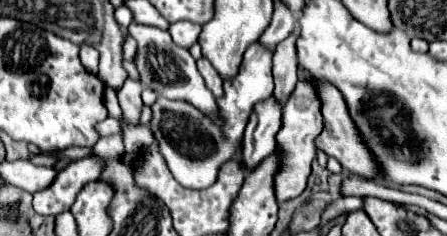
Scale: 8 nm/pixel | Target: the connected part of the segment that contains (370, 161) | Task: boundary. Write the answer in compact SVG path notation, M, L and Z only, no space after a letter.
M321 81L321 85L317 85L317 91L319 91L319 97L323 101L323 119L325 119L323 133L317 137L317 149L325 151L329 157L335 157L347 173L355 173L355 175L361 175L361 177L367 177L367 179L379 177L377 163L375 163L373 155L363 145L363 139L361 139L355 123L349 119L347 105L345 105L341 91L335 89L335 85L331 85L327 81Z

